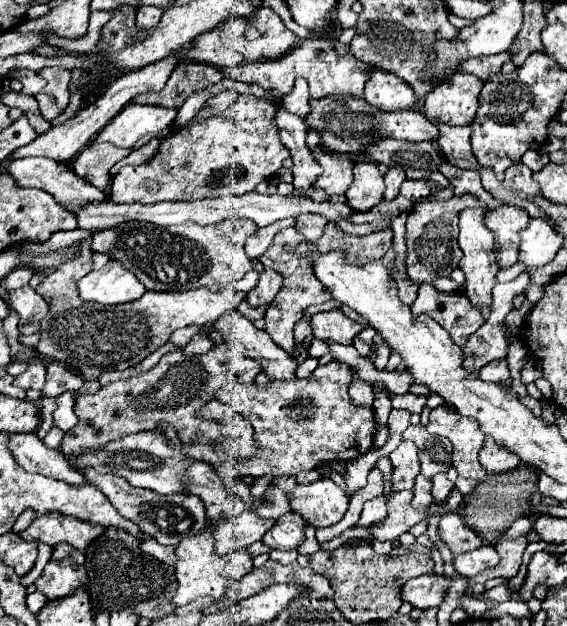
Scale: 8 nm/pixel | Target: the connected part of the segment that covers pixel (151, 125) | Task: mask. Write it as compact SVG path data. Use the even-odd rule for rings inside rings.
M129 103L107 127L99 131L95 143L113 143L115 147L133 147L145 133L159 133L175 121L175 107Z

